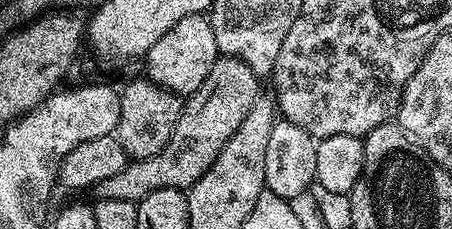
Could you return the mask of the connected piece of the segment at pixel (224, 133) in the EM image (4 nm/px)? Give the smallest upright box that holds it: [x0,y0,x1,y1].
[94,57,262,203]

